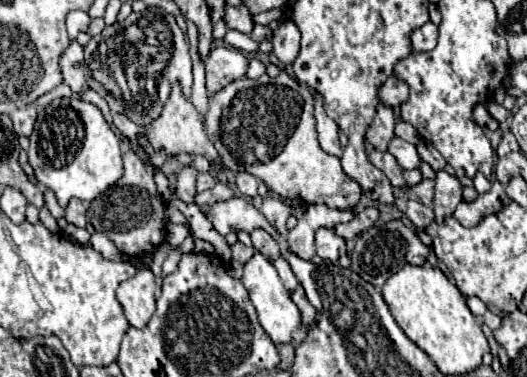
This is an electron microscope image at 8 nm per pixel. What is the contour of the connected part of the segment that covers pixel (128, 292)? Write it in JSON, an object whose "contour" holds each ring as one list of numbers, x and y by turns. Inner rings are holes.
{"contour":[[140,269,118,287,118,301,128,323,136,329,146,327,156,309,156,277,150,269]]}

